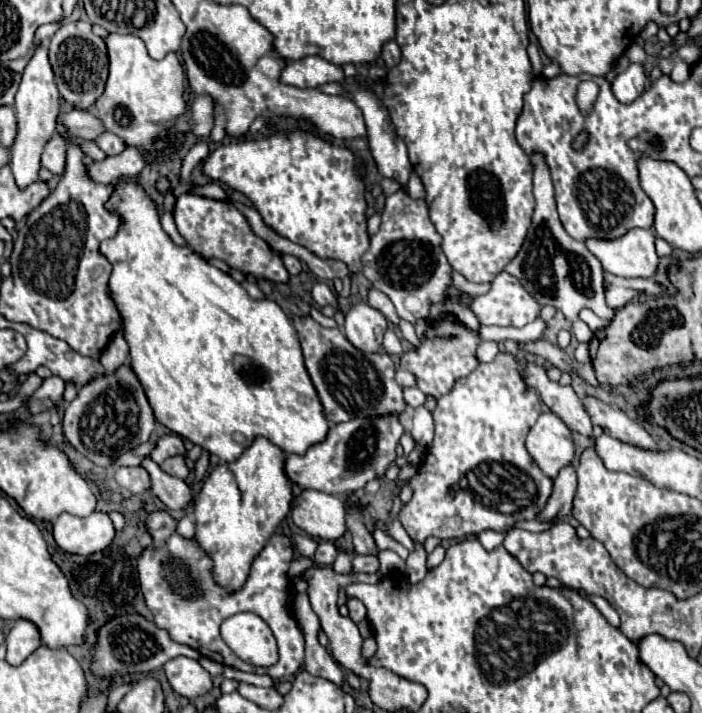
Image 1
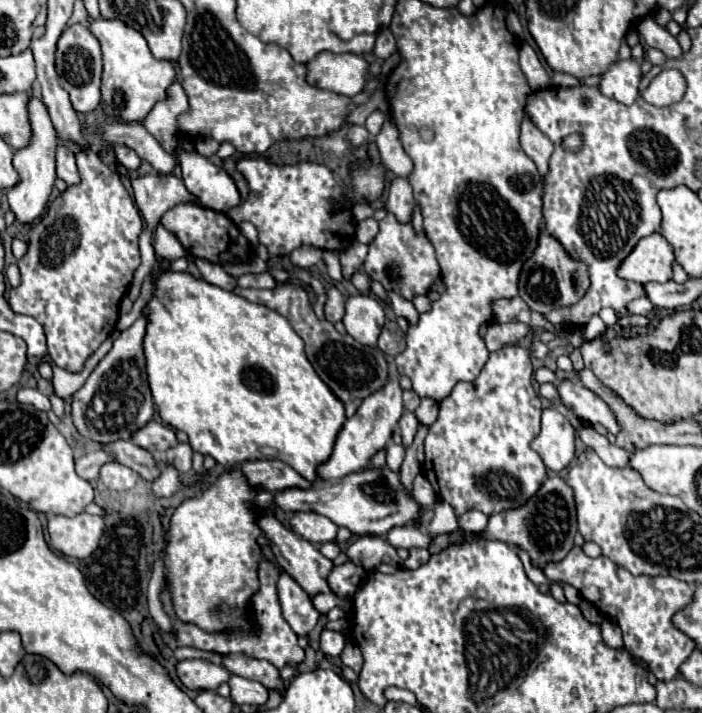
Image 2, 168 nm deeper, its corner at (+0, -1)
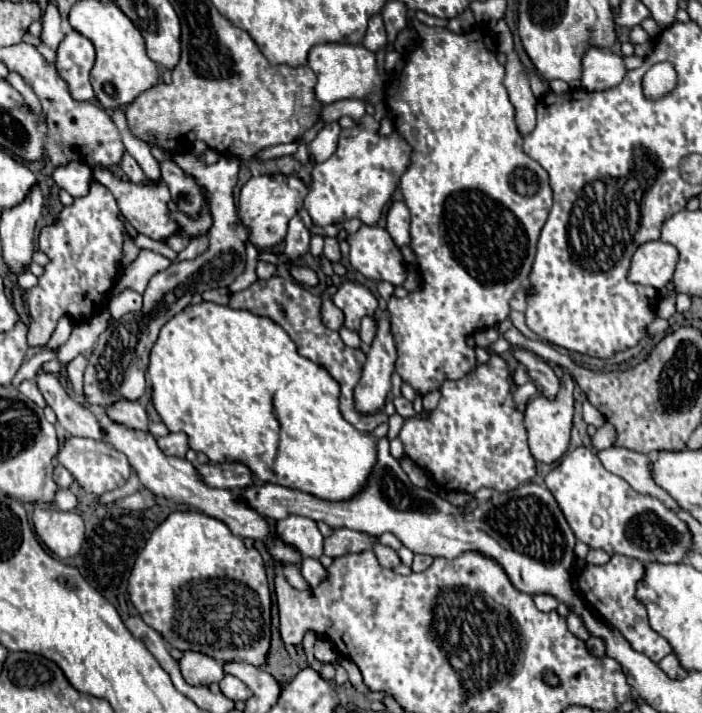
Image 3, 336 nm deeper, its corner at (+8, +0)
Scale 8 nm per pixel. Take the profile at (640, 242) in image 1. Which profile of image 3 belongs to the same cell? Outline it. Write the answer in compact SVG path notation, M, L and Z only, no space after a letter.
M649 241L641 245L631 261L629 281L663 289L675 273L679 251L663 241Z

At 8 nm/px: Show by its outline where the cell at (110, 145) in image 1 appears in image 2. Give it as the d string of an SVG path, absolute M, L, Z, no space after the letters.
M115 146L115 158L117 158L125 168L129 168L129 170L137 170L139 164L141 164L139 156L137 156L131 148L127 148L127 146Z

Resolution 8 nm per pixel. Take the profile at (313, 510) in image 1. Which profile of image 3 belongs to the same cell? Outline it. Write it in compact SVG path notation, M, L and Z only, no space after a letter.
M289 515L275 525L275 535L285 545L295 547L301 557L319 559L323 553L323 535L317 529L317 523L307 517Z

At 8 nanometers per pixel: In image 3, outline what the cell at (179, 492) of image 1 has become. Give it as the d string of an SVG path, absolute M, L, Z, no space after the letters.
M39 373L35 377L39 391L43 393L47 405L55 411L59 425L71 435L85 435L89 439L103 439L97 427L97 417L77 399L73 399L59 379L51 373Z

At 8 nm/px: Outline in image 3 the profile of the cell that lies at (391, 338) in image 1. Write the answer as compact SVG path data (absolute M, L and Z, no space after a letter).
M365 317L365 319L361 319L359 335L361 335L361 341L363 341L365 345L369 345L369 343L373 341L373 331L375 331L375 327L373 327L373 319L371 319L371 317Z

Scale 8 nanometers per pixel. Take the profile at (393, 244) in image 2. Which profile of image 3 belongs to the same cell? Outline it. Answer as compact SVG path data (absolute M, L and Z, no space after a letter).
M361 225L357 233L349 235L347 237L347 243L349 243L349 261L351 265L363 273L367 279L379 279L379 281L389 281L393 283L395 287L401 285L405 281L405 267L403 267L403 257L401 257L401 251L397 249L397 245L393 243L393 239L389 237L389 233L381 227L365 227Z

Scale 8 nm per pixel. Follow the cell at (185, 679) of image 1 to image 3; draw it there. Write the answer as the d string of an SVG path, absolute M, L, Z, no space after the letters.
M185 651L179 661L181 673L189 685L211 685L223 679L223 665L207 655L197 655L195 651Z

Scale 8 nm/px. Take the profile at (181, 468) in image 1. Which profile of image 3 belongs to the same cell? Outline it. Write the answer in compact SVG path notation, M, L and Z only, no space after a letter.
M169 433L165 437L159 437L157 443L165 455L173 455L173 457L181 457L181 459L185 457L185 453L189 449L185 433Z

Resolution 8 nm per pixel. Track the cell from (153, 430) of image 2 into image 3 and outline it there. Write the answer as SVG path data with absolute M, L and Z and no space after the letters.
M119 399L111 405L105 407L107 415L125 425L125 427L133 427L133 429L141 429L141 431L149 431L149 419L147 413L143 409L143 405L139 401L129 401L129 399Z

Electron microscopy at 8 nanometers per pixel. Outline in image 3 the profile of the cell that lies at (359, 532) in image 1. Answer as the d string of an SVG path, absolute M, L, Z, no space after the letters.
M375 543L373 551L375 551L375 555L377 555L377 559L379 559L379 563L381 563L383 567L395 569L395 567L401 565L401 559L399 559L399 555L397 555L395 549L385 547L385 545L381 545L381 543Z

